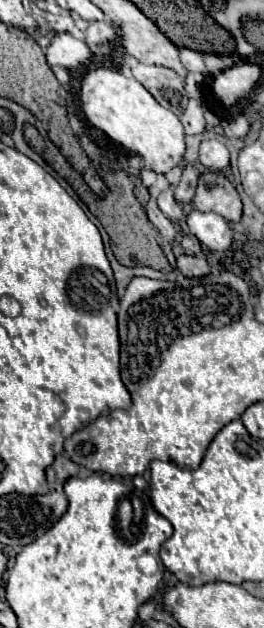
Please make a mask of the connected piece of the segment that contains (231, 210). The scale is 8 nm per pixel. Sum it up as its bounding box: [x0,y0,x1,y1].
[193,171,241,221]

